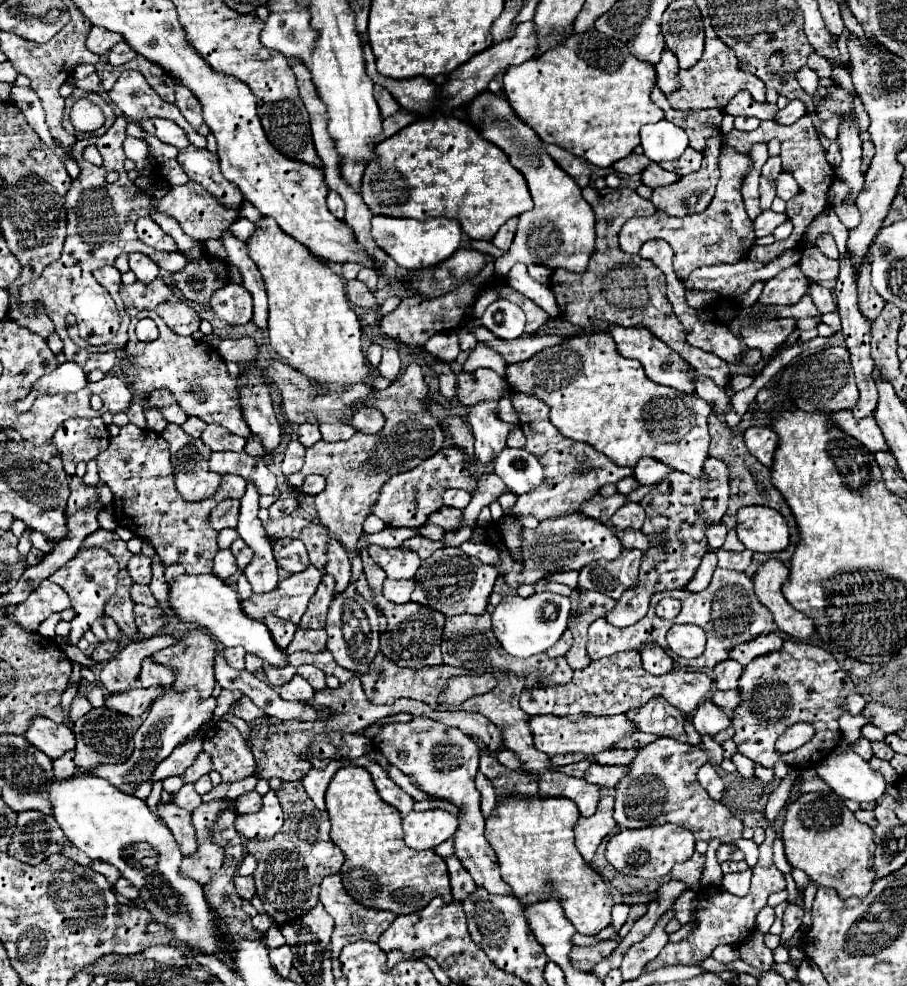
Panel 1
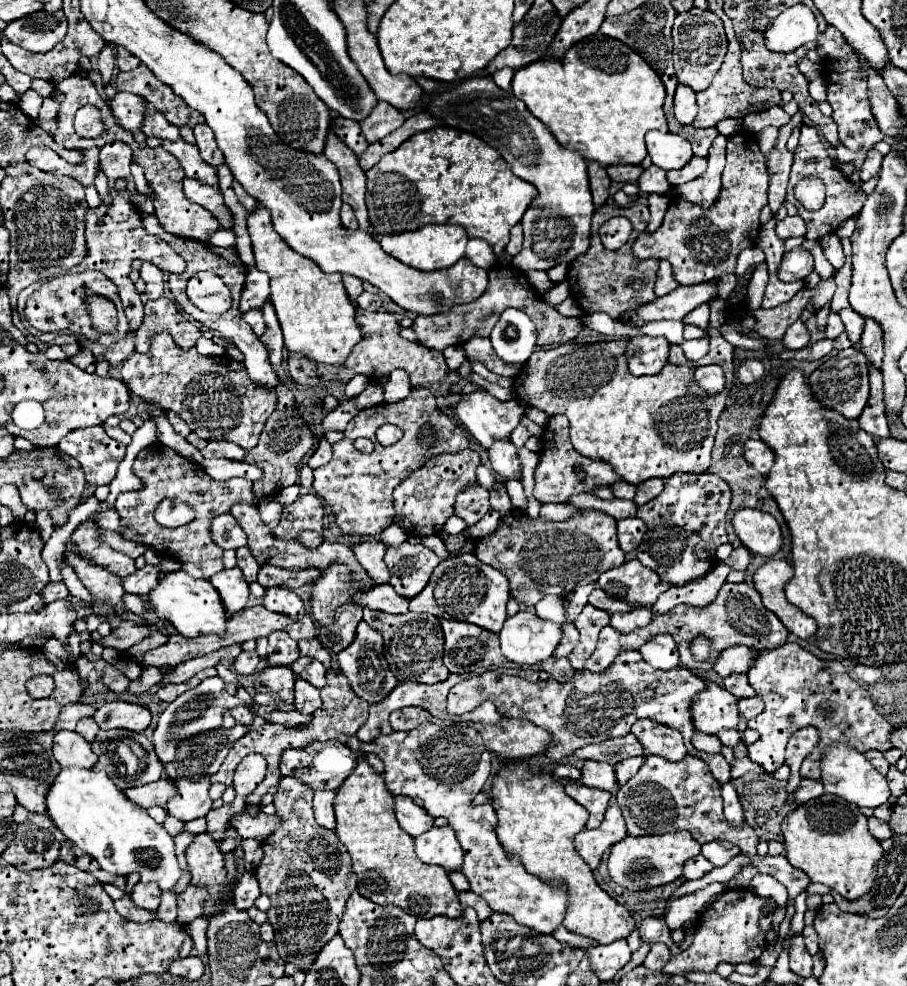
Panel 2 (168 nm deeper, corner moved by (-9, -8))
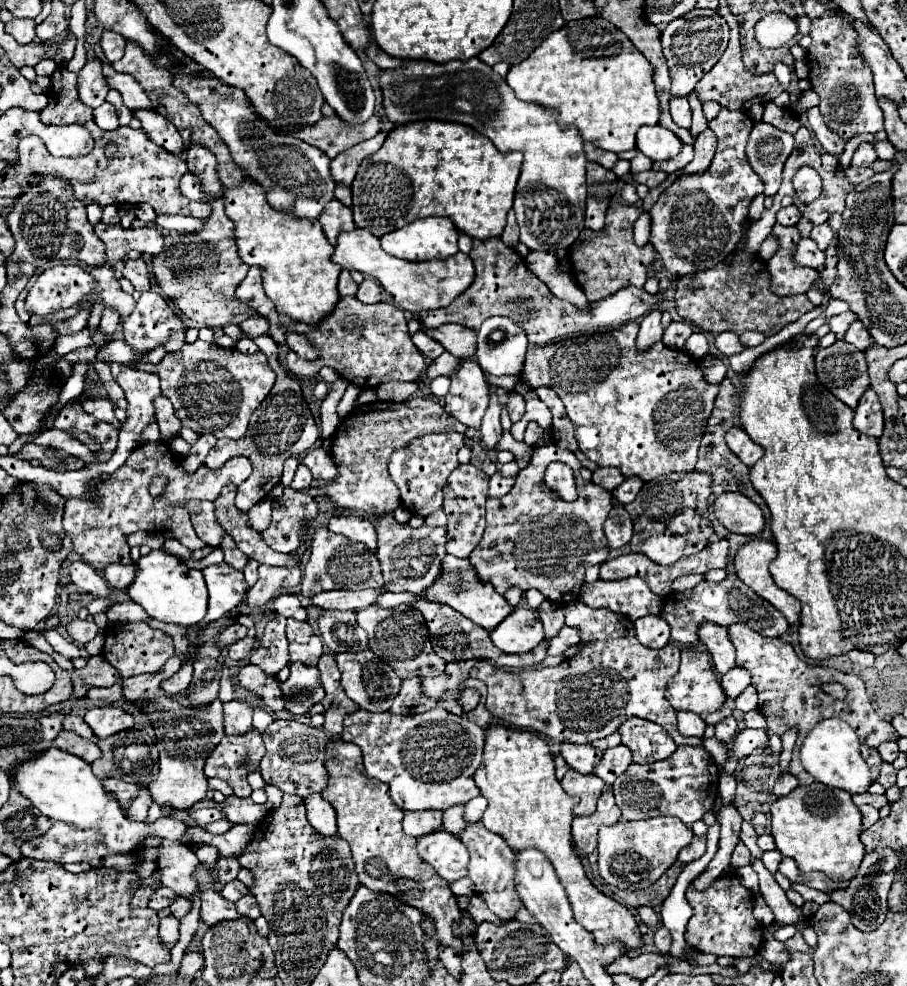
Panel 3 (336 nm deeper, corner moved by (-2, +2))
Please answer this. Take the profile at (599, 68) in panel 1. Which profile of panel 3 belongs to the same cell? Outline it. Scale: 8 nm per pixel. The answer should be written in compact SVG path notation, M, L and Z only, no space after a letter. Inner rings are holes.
M594 16L566 22L550 34L526 60L508 70L506 84L520 100L554 108L560 126L576 126L584 142L618 154L636 146L640 126L658 124L660 104L652 74L654 68L628 36L610 20Z

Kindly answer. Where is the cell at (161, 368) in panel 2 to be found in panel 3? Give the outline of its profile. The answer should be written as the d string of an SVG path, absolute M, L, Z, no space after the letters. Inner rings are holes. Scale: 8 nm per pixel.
M196 340L180 352L170 352L160 364L136 364L140 370L156 372L162 382L162 394L174 404L174 412L182 426L198 434L214 434L216 438L242 438L252 412L268 396L276 374L268 366L262 352L242 354L236 348L222 348Z

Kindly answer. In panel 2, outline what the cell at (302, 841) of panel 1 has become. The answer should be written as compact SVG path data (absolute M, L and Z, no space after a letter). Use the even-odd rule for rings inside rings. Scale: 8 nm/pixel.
M285 776L279 782L273 804L285 824L263 842L265 856L255 870L255 878L259 880L261 892L271 898L267 916L275 928L279 956L305 970L313 962L315 952L321 950L321 944L337 934L345 900L349 898L349 892L355 890L357 878L337 834L315 822L311 786Z

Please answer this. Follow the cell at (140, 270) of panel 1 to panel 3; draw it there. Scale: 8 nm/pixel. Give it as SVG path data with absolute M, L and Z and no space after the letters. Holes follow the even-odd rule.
M142 258L138 260L128 260L124 270L122 270L124 278L128 278L134 286L136 292L146 292L150 290L150 276L148 276L148 266Z

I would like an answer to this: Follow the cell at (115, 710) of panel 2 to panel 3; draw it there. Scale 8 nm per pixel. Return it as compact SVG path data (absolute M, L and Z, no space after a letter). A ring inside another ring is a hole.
M116 706L92 708L86 712L84 720L92 728L92 732L98 740L118 734L122 730L130 730L134 726L134 718Z

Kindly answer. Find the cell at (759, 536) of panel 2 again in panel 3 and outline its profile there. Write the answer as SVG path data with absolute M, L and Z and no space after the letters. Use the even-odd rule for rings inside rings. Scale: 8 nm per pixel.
M738 492L720 494L712 506L720 524L730 532L756 536L764 528L762 510L754 502L750 502L750 498L746 498L744 494Z

